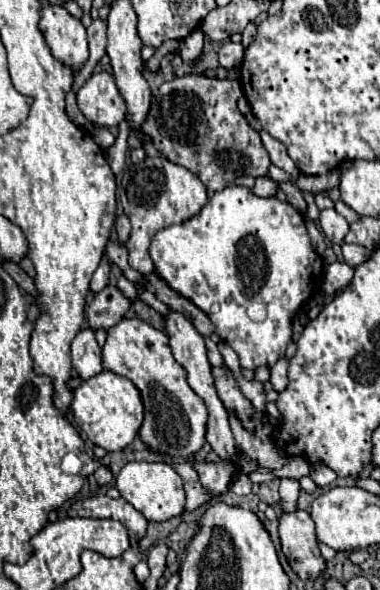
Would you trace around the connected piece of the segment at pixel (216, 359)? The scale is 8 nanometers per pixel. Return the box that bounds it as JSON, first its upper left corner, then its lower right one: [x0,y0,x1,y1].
[206,340,228,368]

